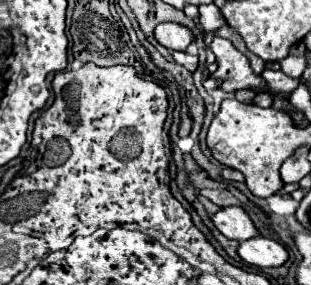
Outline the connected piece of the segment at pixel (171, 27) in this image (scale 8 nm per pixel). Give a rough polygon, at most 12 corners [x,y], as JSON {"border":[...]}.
{"border":[[179,23],[155,27],[155,39],[171,51],[185,51],[193,33]]}

